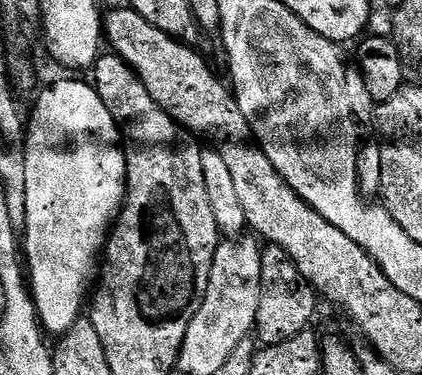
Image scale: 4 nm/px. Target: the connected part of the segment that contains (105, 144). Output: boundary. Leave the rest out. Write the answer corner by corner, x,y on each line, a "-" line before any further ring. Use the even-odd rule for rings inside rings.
66,77
59,83
54,83
38,99
34,107
34,116
28,119
29,127
26,132
26,168
28,169
28,181
26,182
26,225
24,228
24,259
28,264
28,290
34,300
34,307
38,310
38,321
43,332
61,337
65,331
72,329
72,325
83,314
88,303
88,296
92,291
92,280
100,267
100,256
103,254
107,238
117,220
118,212
122,210
122,204
126,198
126,153
120,146
120,125
108,113
104,101
94,92
89,82
81,83
81,78

